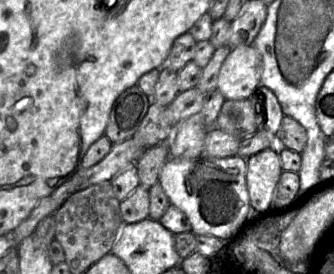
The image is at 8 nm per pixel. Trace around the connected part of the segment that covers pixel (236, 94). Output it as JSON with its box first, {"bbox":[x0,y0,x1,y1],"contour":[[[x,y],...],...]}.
{"bbox":[217,45,261,100],"contour":[[[253,45],[232,47],[223,62],[217,89],[227,100],[252,98],[261,82],[261,59]]]}

